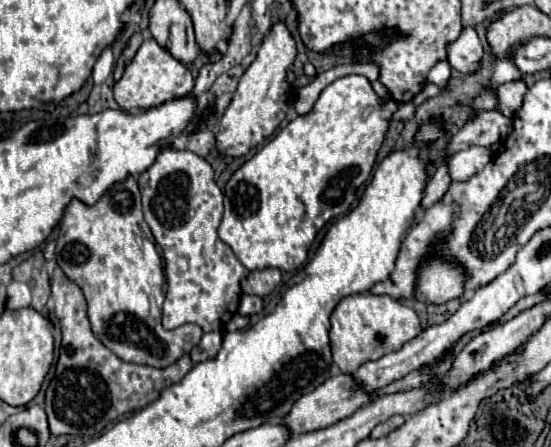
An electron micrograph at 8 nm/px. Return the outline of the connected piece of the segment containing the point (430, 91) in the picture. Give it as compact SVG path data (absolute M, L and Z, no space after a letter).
M427 83L425 85L425 89L413 99L413 103L415 105L421 105L425 99L429 99L429 97L435 97L435 95L439 95L441 93L441 87L437 87L437 85L433 85L433 83Z

